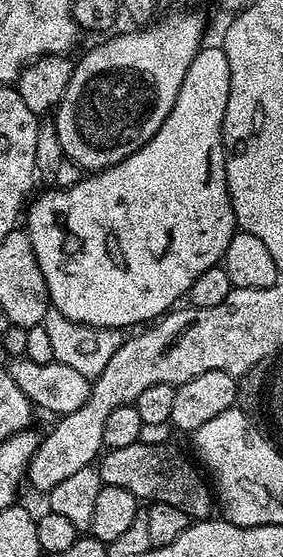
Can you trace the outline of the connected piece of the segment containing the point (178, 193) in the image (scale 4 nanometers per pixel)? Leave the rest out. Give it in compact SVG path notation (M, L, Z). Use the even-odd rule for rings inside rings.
M208 44L197 51L193 63L189 63L189 71L185 71L185 80L181 82L181 91L177 91L177 99L165 115L165 123L157 127L157 135L145 143L133 155L129 155L121 163L117 163L108 169L101 169L84 176L76 185L67 189L51 187L48 193L36 196L30 202L25 213L25 228L29 239L33 243L33 255L37 255L37 263L45 275L47 290L51 296L51 308L61 311L65 319L73 319L73 323L92 325L102 329L118 329L127 331L130 325L143 327L163 316L164 313L174 310L175 300L186 298L189 287L193 287L193 279L197 275L209 271L213 266L220 264L237 232L233 207L227 190L227 150L223 140L223 120L225 119L225 107L229 103L229 59L225 51L218 44Z

